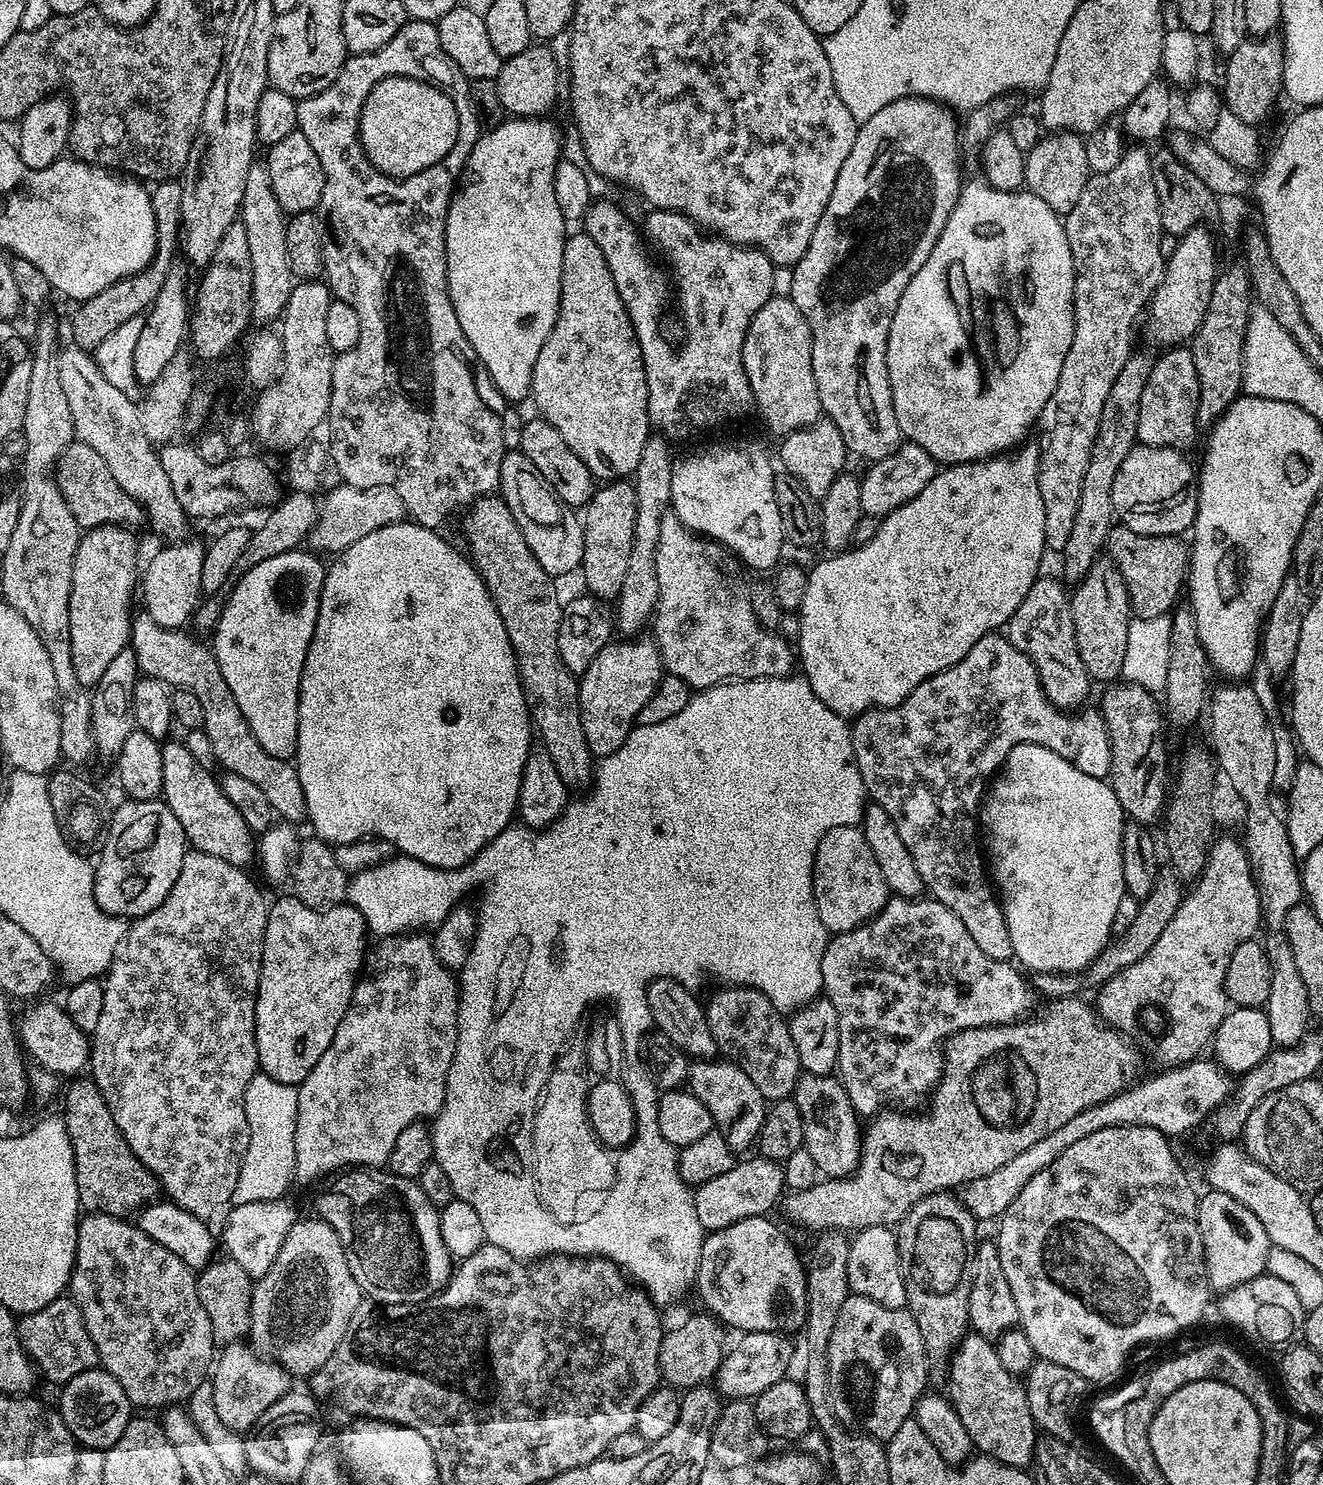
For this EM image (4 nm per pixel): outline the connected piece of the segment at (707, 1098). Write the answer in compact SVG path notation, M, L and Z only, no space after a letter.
M727 1058L692 1060L688 1066L686 1088L709 1110L715 1131L724 1135L732 1153L744 1154L740 1152L746 1151L748 1147L751 1149L755 1145L762 1130L766 1101L762 1094L758 1094L758 1086L750 1082L746 1070L742 1070Z

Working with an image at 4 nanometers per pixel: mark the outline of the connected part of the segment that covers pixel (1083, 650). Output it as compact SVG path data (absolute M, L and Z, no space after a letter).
M1098 558L1075 588L1070 599L1074 638L1078 642L1078 658L1082 658L1082 666L1086 666L1093 681L1115 681L1124 670L1126 634L1134 619L1126 582L1111 558Z

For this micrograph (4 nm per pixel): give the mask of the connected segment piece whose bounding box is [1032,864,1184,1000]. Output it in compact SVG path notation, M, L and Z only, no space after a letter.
M1162 864L1157 867L1154 886L1151 887L1150 894L1141 901L1138 914L1130 924L1130 929L1121 933L1117 938L1111 939L1109 944L1103 948L1099 955L1088 964L1082 976L1077 973L1065 972L1037 972L1033 975L1032 984L1035 991L1040 995L1048 996L1047 999L1064 999L1067 996L1077 995L1082 986L1082 980L1086 985L1097 989L1116 973L1120 973L1126 966L1133 965L1139 958L1142 958L1146 951L1154 946L1162 931L1166 928L1166 923L1177 912L1184 897L1184 884L1180 876L1173 870L1170 864Z

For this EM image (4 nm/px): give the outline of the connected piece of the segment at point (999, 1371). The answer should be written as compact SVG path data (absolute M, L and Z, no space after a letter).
M969 1334L952 1353L948 1366L946 1395L958 1418L962 1418L973 1449L993 1456L991 1459L997 1464L1027 1469L1036 1455L1038 1429L1032 1421L1023 1383L998 1362L995 1343L985 1336Z

